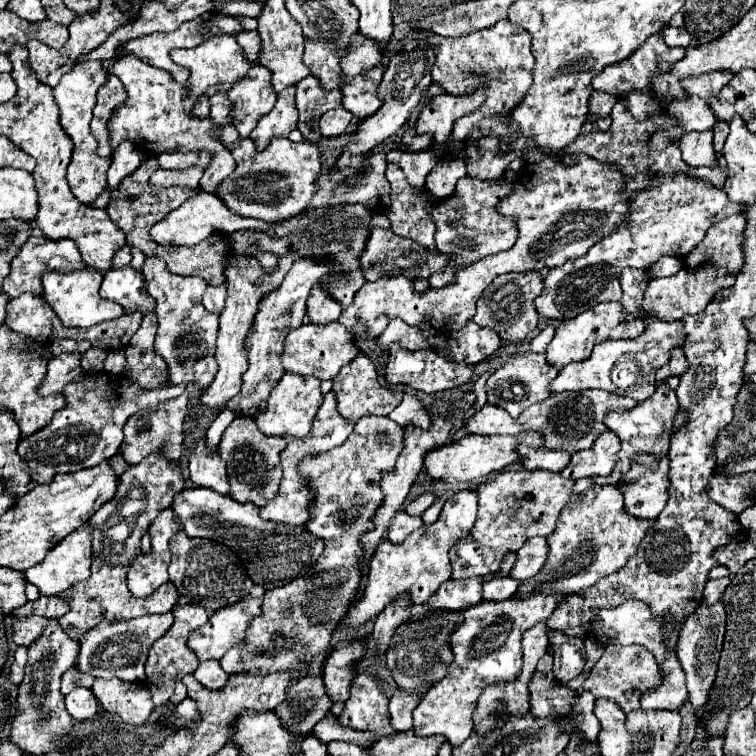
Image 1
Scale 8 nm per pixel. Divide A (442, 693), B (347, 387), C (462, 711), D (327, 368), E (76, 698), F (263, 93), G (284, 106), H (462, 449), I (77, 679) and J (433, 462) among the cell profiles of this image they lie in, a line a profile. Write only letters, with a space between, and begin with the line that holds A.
A C
B
D
E
F
G
H J
I

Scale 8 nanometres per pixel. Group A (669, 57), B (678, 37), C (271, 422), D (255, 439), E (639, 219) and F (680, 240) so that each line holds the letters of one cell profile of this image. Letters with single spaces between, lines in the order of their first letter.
A
B
C
D
E F

